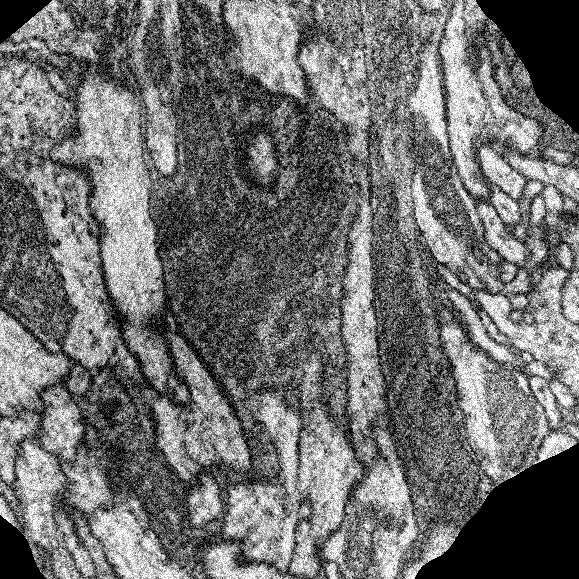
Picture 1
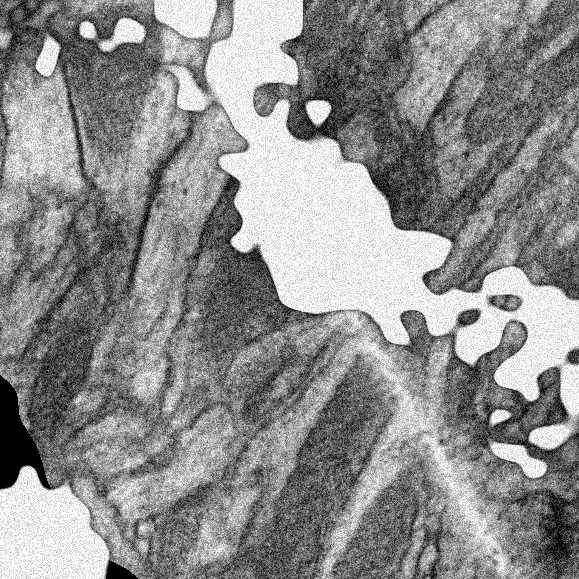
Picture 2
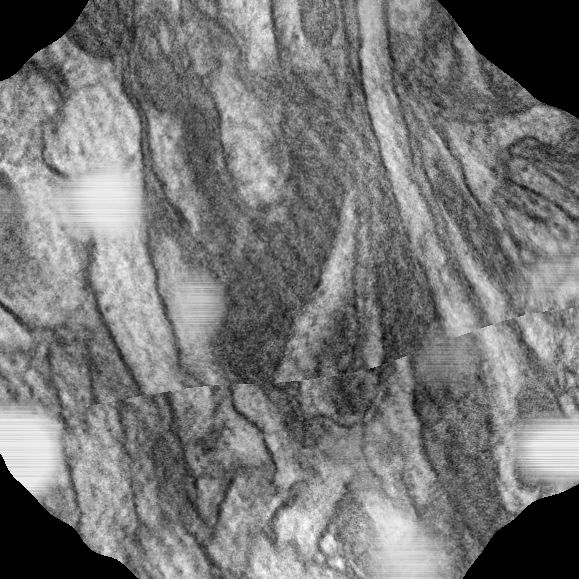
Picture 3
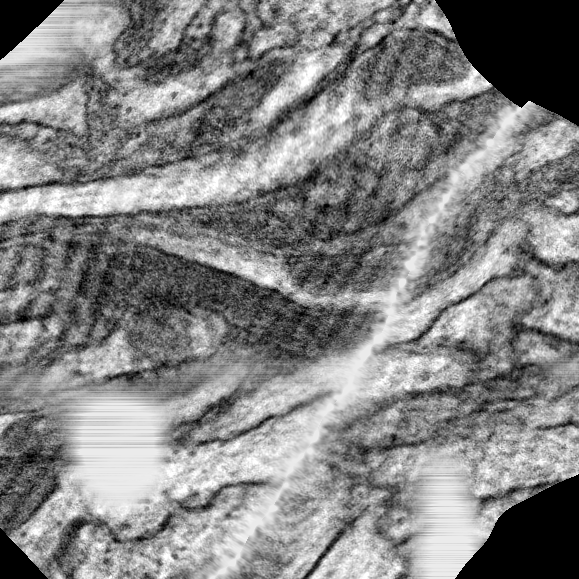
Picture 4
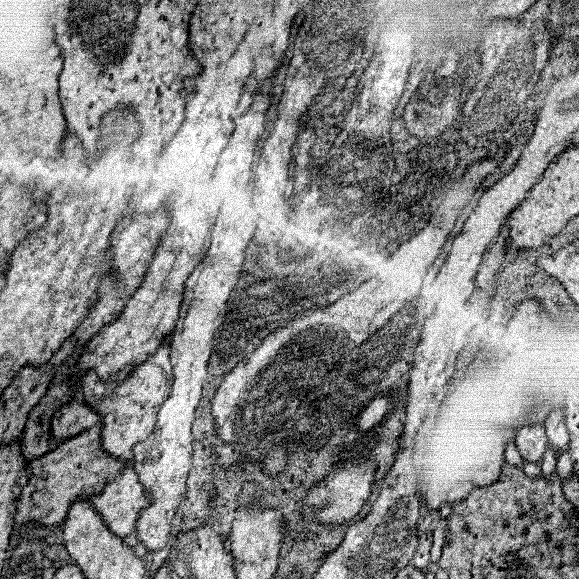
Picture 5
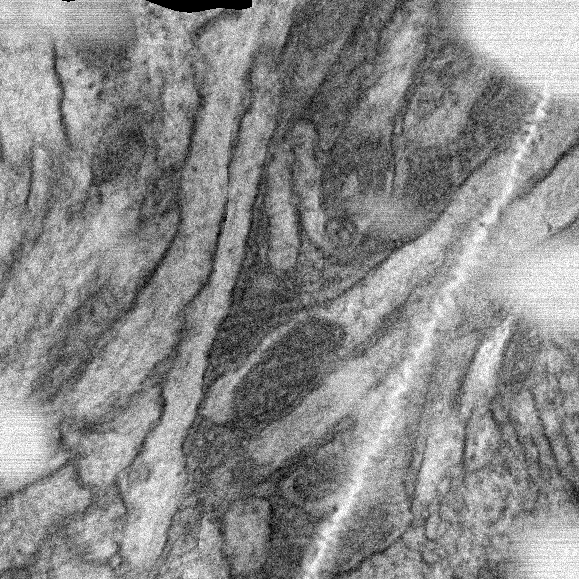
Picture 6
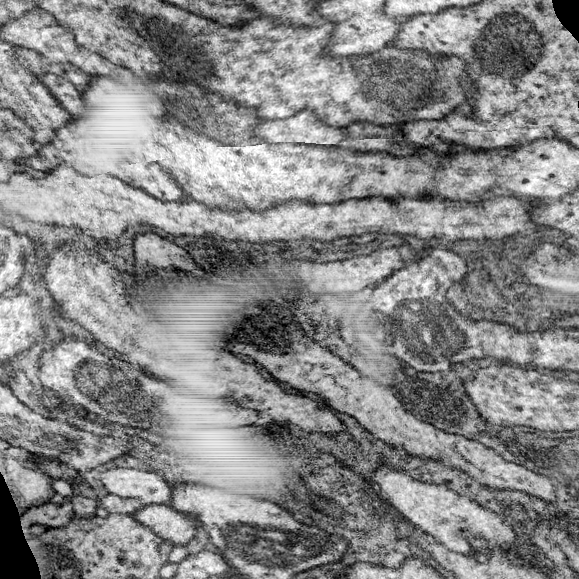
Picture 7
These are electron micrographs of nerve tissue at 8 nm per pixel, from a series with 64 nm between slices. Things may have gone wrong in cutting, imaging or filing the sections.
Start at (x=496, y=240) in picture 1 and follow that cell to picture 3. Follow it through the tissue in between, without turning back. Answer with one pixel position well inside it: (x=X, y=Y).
(x=525, y=228)

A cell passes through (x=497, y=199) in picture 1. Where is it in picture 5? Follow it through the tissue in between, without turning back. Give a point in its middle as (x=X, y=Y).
(x=558, y=434)

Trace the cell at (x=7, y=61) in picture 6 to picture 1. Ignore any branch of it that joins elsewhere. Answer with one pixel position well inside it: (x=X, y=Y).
(x=13, y=369)

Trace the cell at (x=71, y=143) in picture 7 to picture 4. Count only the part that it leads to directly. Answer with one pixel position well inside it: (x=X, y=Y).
(x=482, y=322)

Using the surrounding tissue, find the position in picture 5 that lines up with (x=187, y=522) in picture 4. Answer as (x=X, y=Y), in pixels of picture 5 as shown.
(x=176, y=67)

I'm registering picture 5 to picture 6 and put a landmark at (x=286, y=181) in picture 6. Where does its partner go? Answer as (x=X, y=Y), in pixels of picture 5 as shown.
(x=280, y=183)

